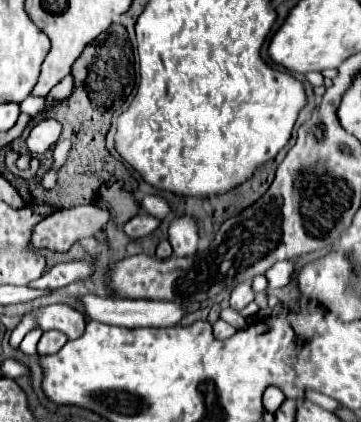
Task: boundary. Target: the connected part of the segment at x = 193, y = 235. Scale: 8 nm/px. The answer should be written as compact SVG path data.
M178 216L170 224L170 244L176 256L192 256L198 244L198 224L194 216Z

